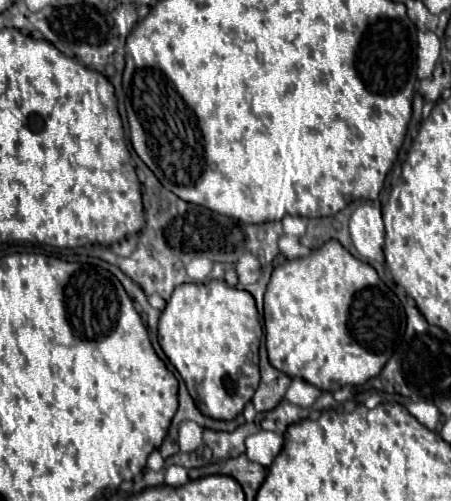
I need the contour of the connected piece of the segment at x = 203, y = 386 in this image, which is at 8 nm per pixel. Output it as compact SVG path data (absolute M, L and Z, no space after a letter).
M209 280L205 284L181 284L175 288L171 300L159 318L159 344L169 362L181 374L189 394L193 396L201 414L215 420L233 420L251 402L259 386L259 344L263 328L255 300L249 292L227 286L223 280Z

